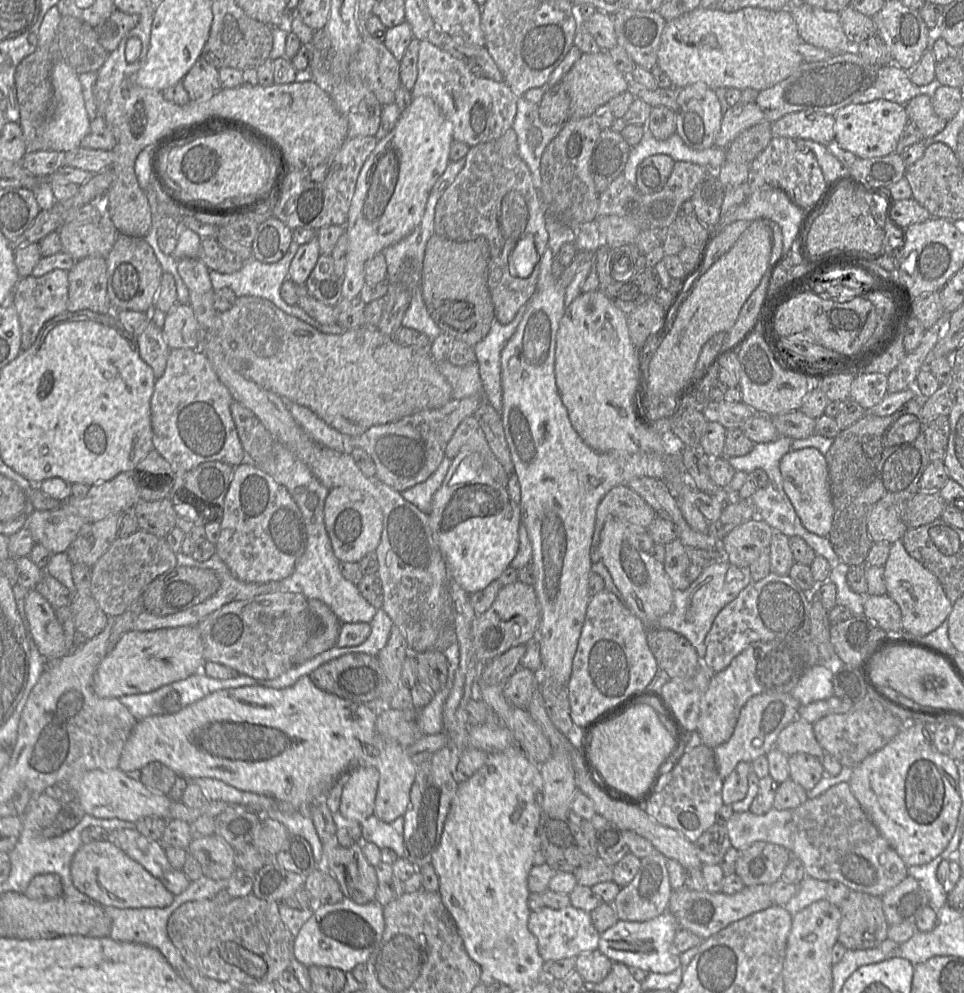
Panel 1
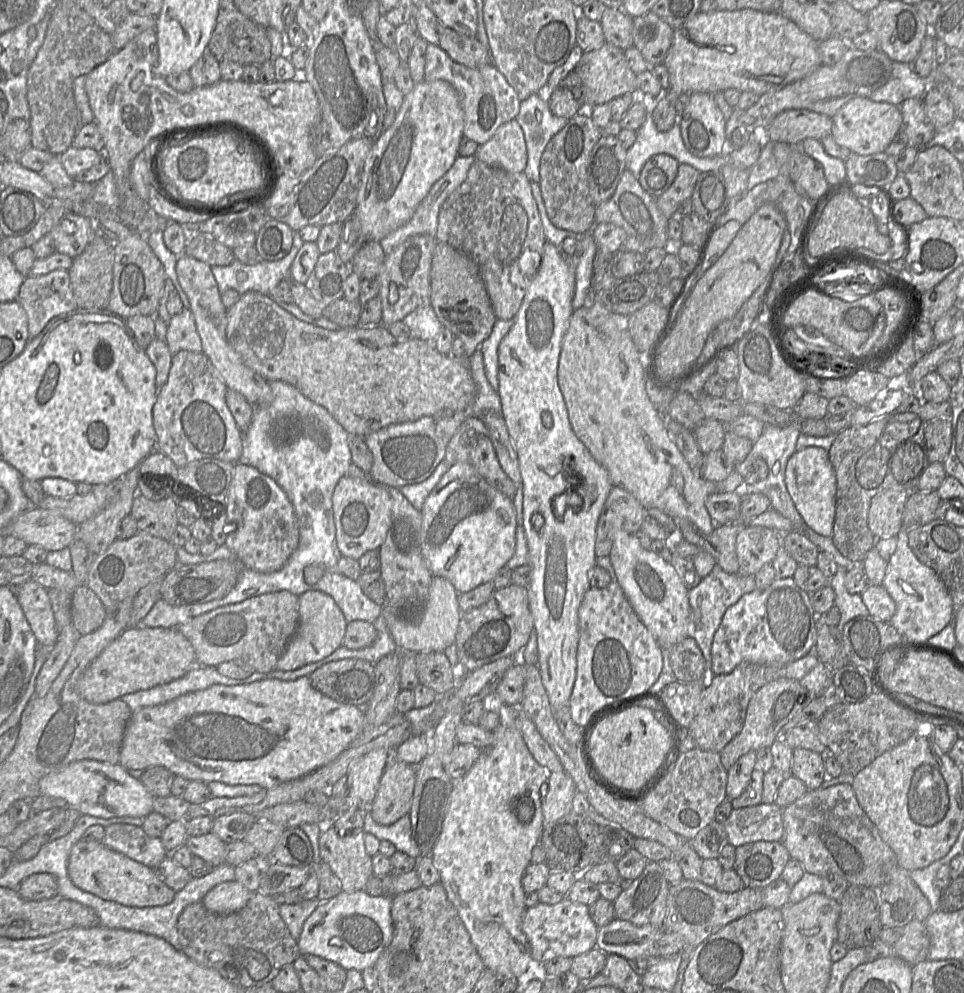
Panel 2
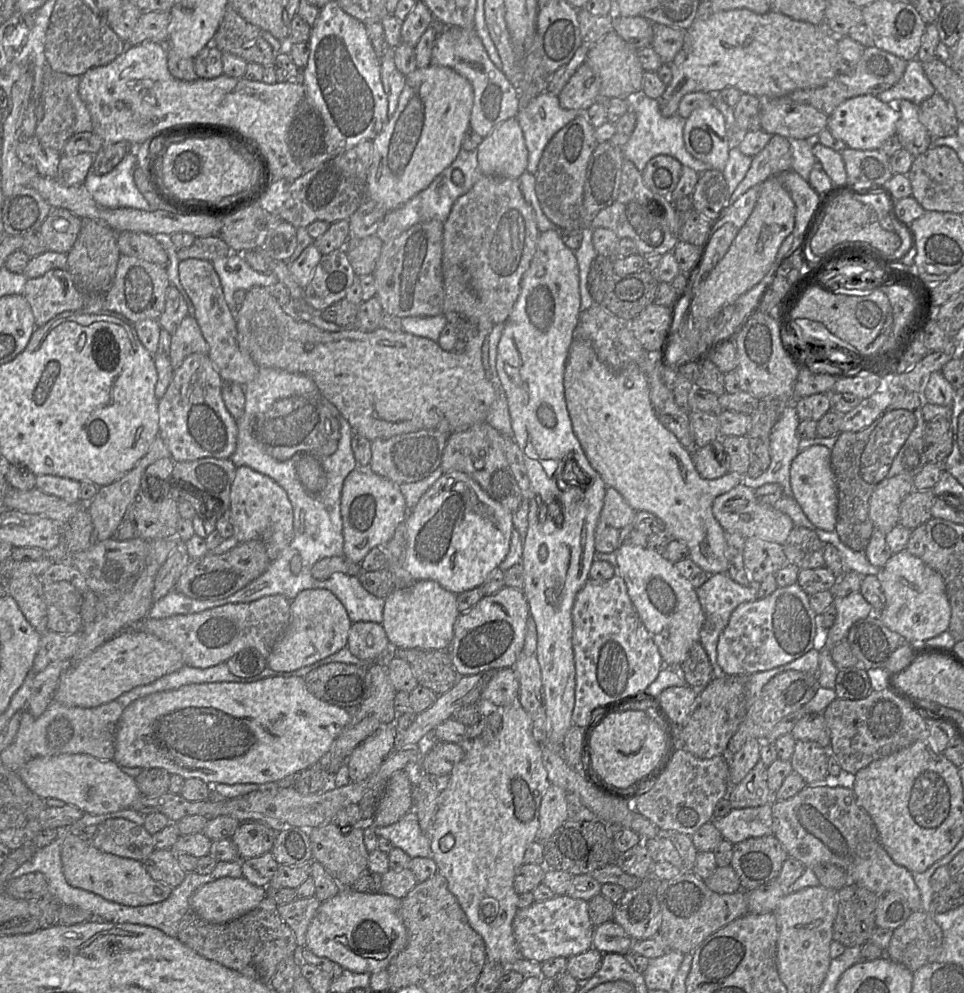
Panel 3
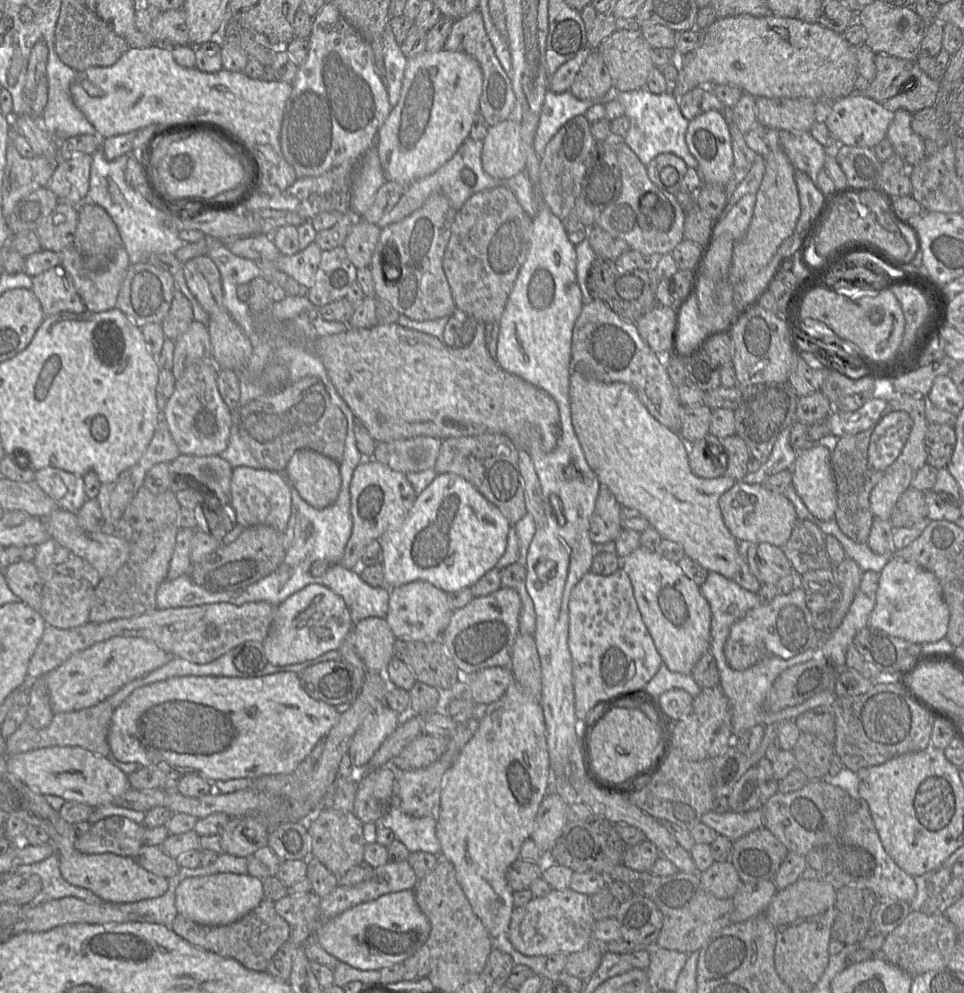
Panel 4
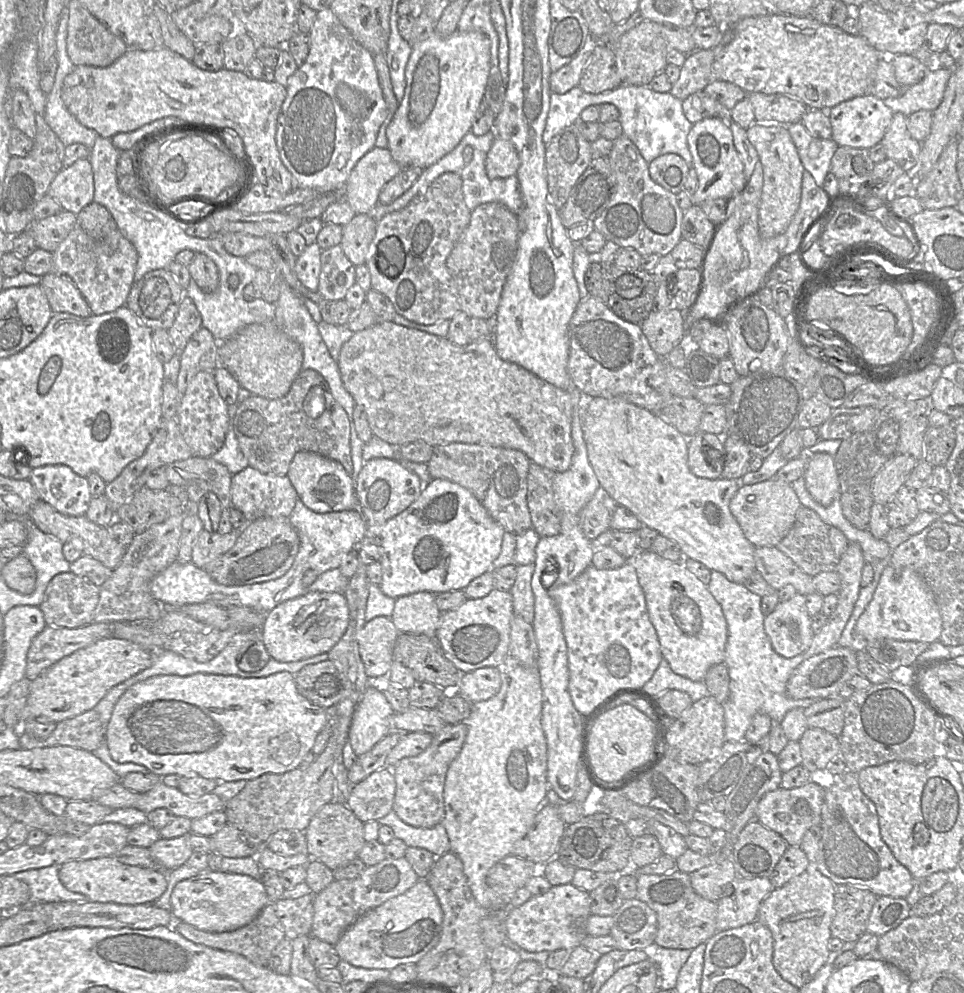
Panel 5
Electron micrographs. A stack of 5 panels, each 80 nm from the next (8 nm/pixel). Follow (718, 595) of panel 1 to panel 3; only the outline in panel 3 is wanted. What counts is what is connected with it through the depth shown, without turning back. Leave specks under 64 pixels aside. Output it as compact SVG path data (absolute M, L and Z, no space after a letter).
M716 573L709 576L706 582L696 589L697 597L704 612L704 623L700 631L699 642L705 649L713 667L713 678L726 676L717 663L717 644L719 637L727 626L732 612L742 603L758 599L758 584L743 586L725 573Z

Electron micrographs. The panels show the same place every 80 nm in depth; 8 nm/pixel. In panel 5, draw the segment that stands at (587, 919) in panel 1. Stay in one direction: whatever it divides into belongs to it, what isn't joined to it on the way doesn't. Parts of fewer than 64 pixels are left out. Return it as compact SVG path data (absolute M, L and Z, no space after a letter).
M573 884L552 886L540 896L532 896L518 907L510 907L506 920L507 939L520 948L533 953L572 950L588 936L587 921L590 917L589 892Z

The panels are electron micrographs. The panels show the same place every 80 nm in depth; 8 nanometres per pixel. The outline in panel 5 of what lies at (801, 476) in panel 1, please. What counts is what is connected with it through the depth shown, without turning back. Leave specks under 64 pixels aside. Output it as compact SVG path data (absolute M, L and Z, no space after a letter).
M827 453L810 455L803 478L812 498L822 506L829 506L835 498L840 498L833 456Z

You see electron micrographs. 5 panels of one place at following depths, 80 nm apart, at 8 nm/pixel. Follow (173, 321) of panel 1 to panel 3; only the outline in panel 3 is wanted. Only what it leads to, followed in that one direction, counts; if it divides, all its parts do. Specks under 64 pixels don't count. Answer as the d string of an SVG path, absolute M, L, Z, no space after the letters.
M188 314L171 334L169 359L173 369L177 369L188 355L208 355L208 351L208 344L196 319Z

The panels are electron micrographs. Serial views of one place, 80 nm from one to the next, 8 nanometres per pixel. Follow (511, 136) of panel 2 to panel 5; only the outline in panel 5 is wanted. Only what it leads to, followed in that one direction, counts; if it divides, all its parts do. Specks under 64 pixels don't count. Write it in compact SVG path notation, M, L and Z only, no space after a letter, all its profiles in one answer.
M496 137L485 161L486 174L490 179L505 179L516 175L520 159L514 145Z

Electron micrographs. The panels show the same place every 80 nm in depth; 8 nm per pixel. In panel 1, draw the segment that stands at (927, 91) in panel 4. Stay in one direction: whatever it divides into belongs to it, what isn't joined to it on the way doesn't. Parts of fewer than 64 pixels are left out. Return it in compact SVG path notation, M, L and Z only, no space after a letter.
M892 63L887 66L880 67L874 84L863 93L856 96L852 103L859 104L871 102L876 99L885 99L894 103L905 105L912 98L919 95L923 90L929 89L920 88L919 86L913 84L910 80L909 72Z

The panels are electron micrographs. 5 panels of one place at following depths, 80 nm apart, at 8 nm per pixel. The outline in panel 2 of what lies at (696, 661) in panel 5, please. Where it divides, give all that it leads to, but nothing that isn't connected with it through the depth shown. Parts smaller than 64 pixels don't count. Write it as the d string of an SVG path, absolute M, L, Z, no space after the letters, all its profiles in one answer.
M627 532L617 533L608 556L615 578L626 598L661 649L668 650L689 637L687 635L691 614L689 589L670 562L650 549L644 549L635 534Z

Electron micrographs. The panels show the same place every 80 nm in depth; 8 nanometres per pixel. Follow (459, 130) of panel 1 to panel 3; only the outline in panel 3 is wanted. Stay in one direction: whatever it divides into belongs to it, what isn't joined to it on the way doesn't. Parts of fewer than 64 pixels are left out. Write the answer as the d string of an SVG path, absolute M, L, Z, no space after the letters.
M447 27L438 36L431 54L431 64L449 67L466 78L472 85L474 103L470 129L486 138L493 128L519 111L518 93L505 74L490 60L474 27Z

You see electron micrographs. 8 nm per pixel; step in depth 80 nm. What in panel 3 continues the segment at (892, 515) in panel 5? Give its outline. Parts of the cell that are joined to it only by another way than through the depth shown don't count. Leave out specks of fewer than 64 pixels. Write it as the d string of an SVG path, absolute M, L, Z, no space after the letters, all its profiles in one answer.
M913 489L902 501L898 524L911 530L932 518L931 508L935 495L931 490Z

